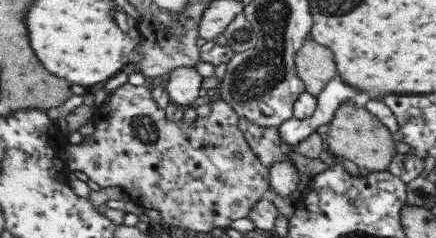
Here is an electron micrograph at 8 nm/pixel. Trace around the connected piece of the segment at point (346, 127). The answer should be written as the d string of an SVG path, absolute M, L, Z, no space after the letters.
M340 104L338 112L334 114L330 122L328 134L323 135L326 138L325 144L328 144L328 150L334 152L336 156L342 156L346 160L351 160L359 168L366 168L371 172L386 171L392 162L392 156L396 151L396 142L390 134L390 130L376 120L374 114L370 114L366 108L356 106L356 104Z

